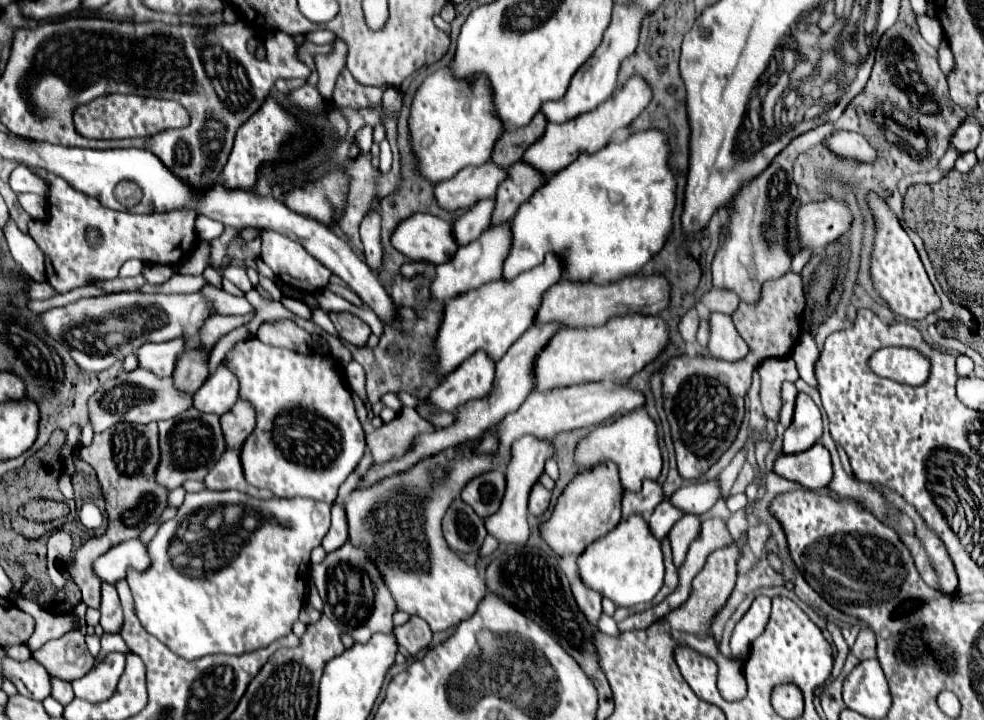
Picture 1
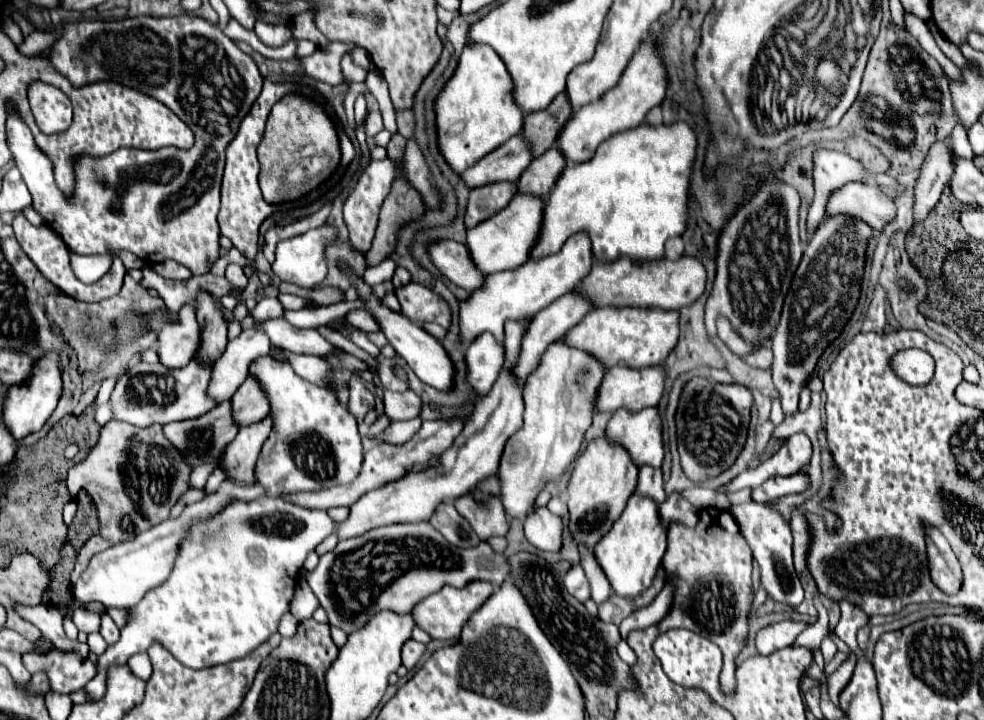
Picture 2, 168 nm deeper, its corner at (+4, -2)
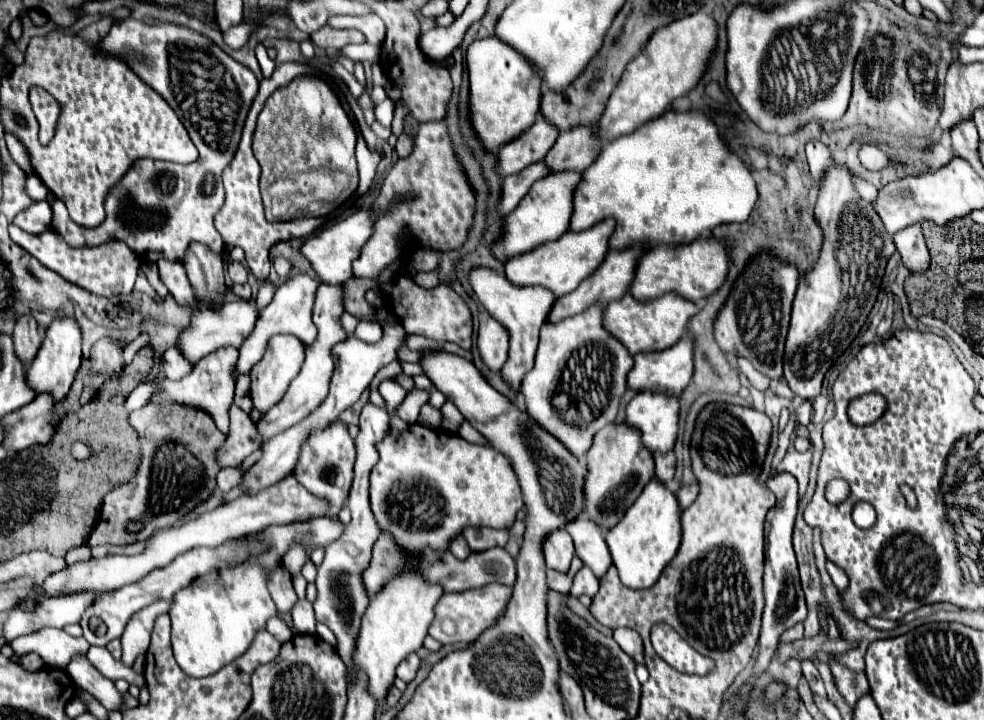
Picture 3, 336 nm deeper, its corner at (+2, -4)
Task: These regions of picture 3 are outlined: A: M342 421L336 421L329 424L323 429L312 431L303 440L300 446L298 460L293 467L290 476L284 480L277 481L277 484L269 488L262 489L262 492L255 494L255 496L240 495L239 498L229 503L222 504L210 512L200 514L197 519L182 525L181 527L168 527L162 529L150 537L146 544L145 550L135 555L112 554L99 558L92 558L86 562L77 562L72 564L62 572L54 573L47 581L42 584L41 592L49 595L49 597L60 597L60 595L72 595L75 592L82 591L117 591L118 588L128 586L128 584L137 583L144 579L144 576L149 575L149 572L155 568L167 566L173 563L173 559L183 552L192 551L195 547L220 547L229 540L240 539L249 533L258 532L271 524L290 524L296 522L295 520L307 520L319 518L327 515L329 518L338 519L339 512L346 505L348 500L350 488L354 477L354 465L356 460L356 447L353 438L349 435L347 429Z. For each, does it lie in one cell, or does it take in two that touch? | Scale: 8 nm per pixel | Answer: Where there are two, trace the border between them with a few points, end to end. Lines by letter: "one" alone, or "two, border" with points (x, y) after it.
A: two, border (291, 473), (309, 491), (325, 498), (330, 503), (326, 514)

